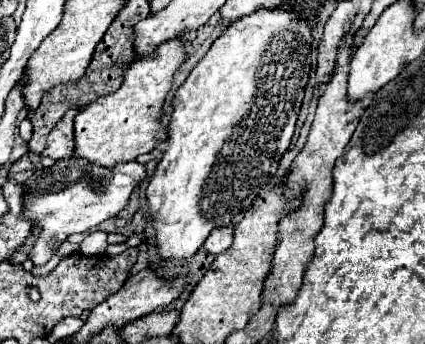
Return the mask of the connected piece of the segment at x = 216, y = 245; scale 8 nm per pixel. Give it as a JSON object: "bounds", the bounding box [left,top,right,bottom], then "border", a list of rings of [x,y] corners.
{"bounds":[204,225,234,255],"border":[[[226,225],[226,227],[214,229],[208,235],[208,241],[204,243],[204,247],[208,253],[218,255],[218,253],[224,253],[232,245],[232,241],[234,241],[234,225]]]}

